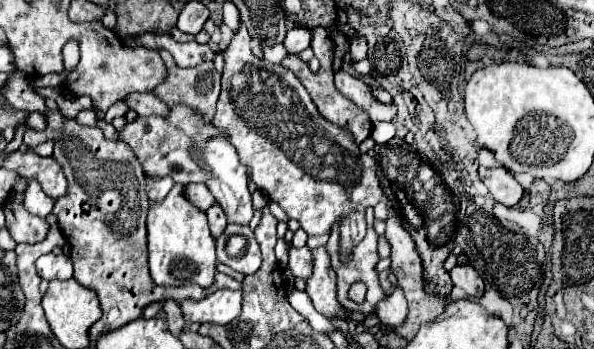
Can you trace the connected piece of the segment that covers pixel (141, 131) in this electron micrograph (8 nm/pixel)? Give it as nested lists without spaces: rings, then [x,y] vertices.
[[[185,106],[171,108],[167,118],[137,118],[119,130],[143,164],[143,172],[149,176],[171,176],[179,184],[201,182],[217,198],[225,210],[229,224],[245,226],[253,218],[251,192],[247,188],[247,168],[239,162],[237,152],[225,140],[219,130],[203,124],[201,116]]]

